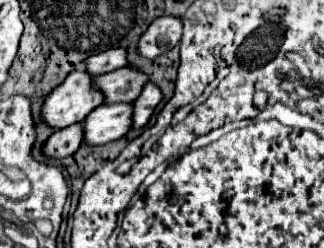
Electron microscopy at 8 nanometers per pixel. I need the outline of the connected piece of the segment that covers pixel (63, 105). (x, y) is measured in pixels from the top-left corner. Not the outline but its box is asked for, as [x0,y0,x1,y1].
[42,67,104,129]

